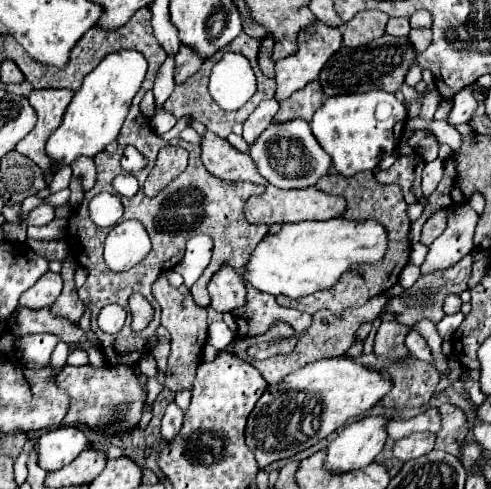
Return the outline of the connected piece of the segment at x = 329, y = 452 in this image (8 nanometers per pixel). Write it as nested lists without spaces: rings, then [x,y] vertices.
[[[366,417],[346,425],[326,447],[324,469],[328,473],[350,473],[374,461],[386,443],[386,419]]]

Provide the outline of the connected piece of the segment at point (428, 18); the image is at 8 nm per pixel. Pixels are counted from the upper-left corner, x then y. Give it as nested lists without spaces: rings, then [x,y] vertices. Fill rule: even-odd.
[[[418,11],[410,17],[410,27],[412,29],[428,29],[432,25],[432,15],[428,11]]]

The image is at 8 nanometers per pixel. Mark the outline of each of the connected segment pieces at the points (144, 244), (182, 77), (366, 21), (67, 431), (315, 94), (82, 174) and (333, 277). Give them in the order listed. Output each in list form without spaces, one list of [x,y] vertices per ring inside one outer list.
[[[122,221],[110,229],[104,243],[104,261],[112,271],[126,271],[150,251],[150,237],[140,221]]]
[[[180,47],[174,61],[176,61],[176,71],[174,71],[174,83],[176,85],[190,79],[202,65],[202,59],[192,49],[186,49],[186,47]]]
[[[360,11],[352,21],[344,25],[344,33],[342,33],[344,45],[356,47],[376,37],[382,37],[386,23],[388,23],[388,15],[382,11]]]
[[[58,427],[46,431],[38,439],[38,465],[48,473],[58,471],[72,463],[88,447],[90,441],[78,427]]]
[[[318,81],[308,83],[304,89],[292,93],[286,101],[280,103],[278,113],[274,115],[272,123],[284,123],[284,121],[292,121],[292,119],[304,119],[304,121],[312,121],[312,115],[316,113],[316,109],[322,105],[322,89]]]
[[[78,157],[78,161],[72,163],[72,175],[82,179],[84,191],[90,191],[94,187],[94,183],[96,183],[96,165],[94,165],[94,159]]]
[[[300,221],[282,225],[274,235],[266,235],[250,253],[242,271],[244,285],[252,285],[274,297],[304,297],[332,287],[344,271],[356,263],[378,263],[386,253],[386,229],[378,221]]]

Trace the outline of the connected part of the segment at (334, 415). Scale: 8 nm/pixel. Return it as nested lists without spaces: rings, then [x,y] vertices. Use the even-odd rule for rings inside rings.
[[[348,357],[316,361],[284,377],[280,385],[266,387],[246,423],[246,445],[254,453],[258,469],[316,445],[348,419],[374,407],[390,387],[392,383],[378,371],[370,371]]]

